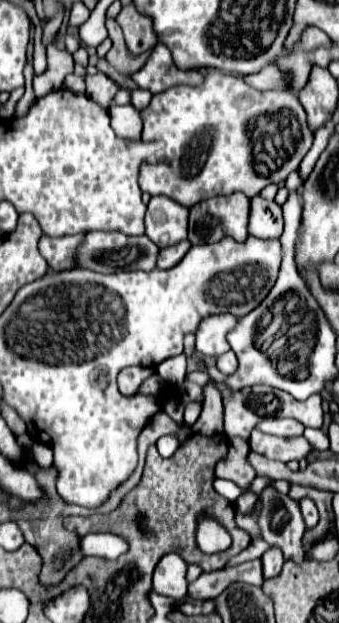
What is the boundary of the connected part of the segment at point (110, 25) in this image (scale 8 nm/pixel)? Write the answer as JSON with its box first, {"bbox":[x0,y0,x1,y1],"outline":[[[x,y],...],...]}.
{"bbox":[107,18,151,74],"outline":[[[107,18],[107,30],[109,30],[109,38],[113,40],[111,50],[107,52],[109,64],[111,64],[115,70],[123,72],[123,74],[133,74],[135,70],[139,70],[139,68],[143,66],[143,62],[147,62],[151,50],[139,54],[139,56],[137,56],[137,62],[133,62],[133,56],[127,52],[127,44],[125,44],[125,40],[123,40],[123,32],[119,30],[119,24],[117,24],[113,18]]]}

